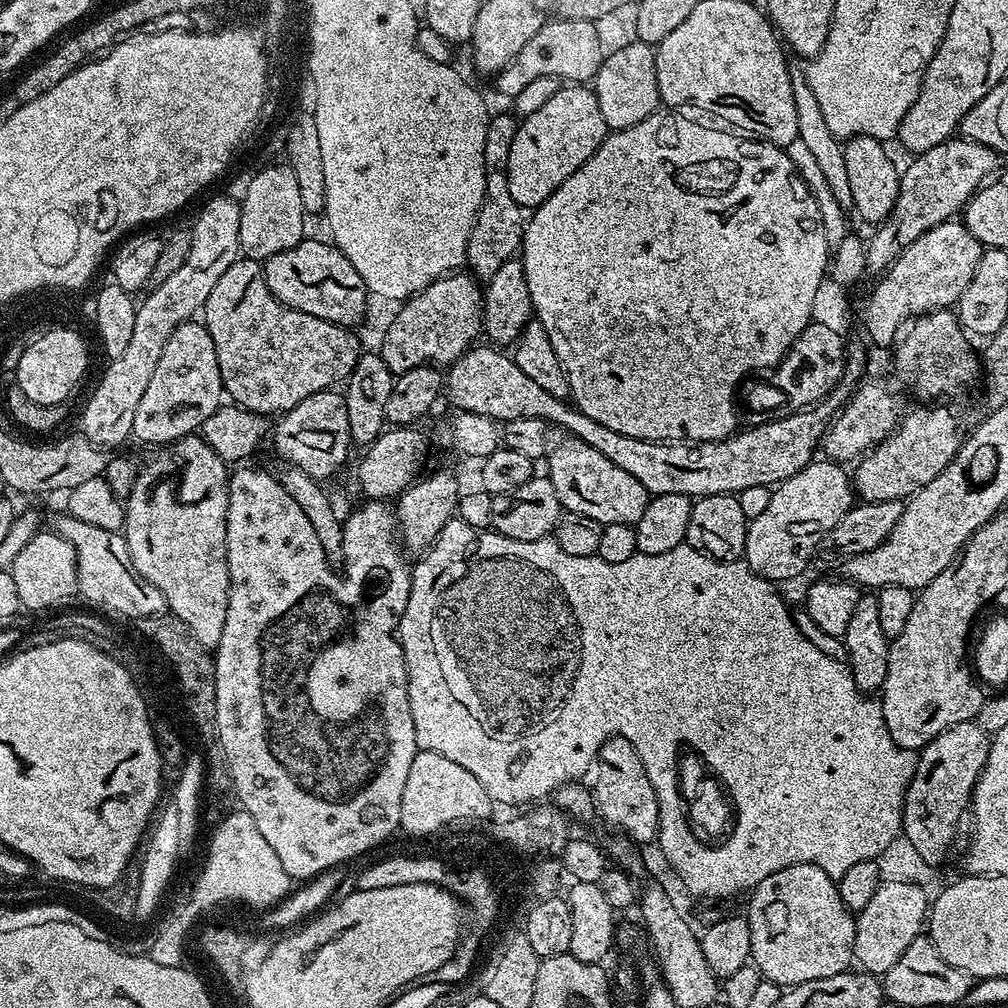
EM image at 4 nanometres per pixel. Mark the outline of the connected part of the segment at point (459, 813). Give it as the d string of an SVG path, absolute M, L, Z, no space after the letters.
M417 751L414 762L410 762L410 774L402 790L402 814L400 828L412 836L428 836L431 832L444 830L452 818L470 818L480 822L494 809L492 795L458 762L442 758L442 754Z

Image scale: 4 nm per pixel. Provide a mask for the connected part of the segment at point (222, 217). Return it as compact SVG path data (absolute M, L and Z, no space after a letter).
M224 196L206 201L204 209L197 214L196 221L190 227L190 254L186 254L186 262L178 266L178 270L174 270L174 274L170 274L166 282L155 285L144 301L139 301L130 343L120 356L111 357L107 361L108 369L101 374L92 397L84 404L79 431L90 443L98 448L111 450L115 444L132 436L134 410L138 410L138 402L150 383L154 366L158 366L162 346L166 346L170 334L179 324L189 323L195 317L192 315L195 312L197 315L203 309L206 298L210 298L210 290L214 290L214 285L218 283L218 278L222 278L222 274L230 270L230 266L240 255L239 203L235 199L227 200Z

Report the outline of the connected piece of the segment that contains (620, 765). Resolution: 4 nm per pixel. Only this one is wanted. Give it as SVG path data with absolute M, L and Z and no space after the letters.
M612 736L600 747L596 755L594 773L596 785L590 791L595 811L612 828L617 828L621 837L627 838L637 845L643 846L647 840L656 840L656 831L660 829L660 807L654 794L654 786L650 786L650 778L646 774L646 766L638 758L638 750L625 736Z

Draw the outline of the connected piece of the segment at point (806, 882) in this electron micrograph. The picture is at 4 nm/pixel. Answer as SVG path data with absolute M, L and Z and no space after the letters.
M813 863L788 866L770 874L749 893L746 915L750 926L752 964L761 977L781 988L834 977L847 971L855 956L855 915L842 902L837 881Z

